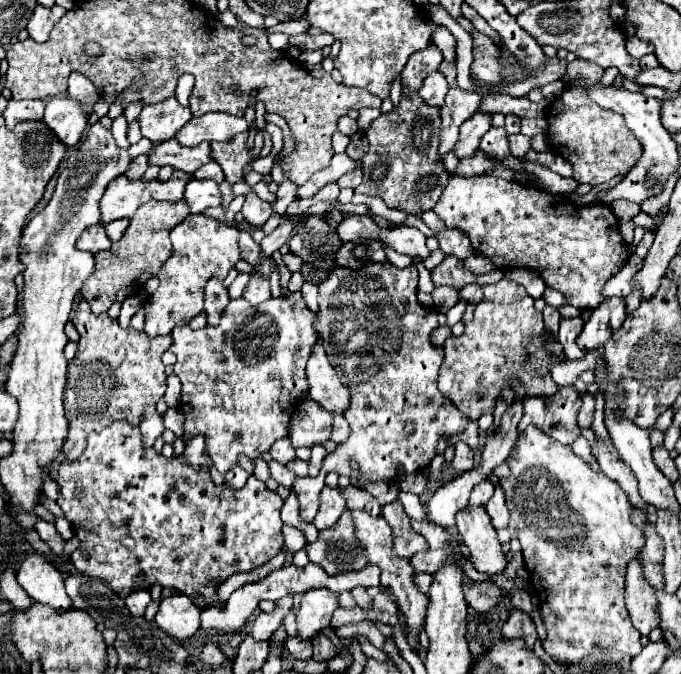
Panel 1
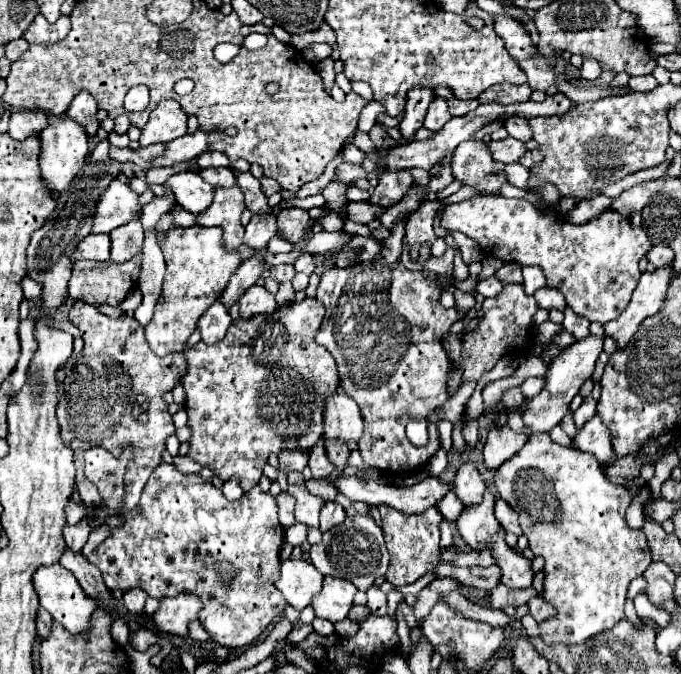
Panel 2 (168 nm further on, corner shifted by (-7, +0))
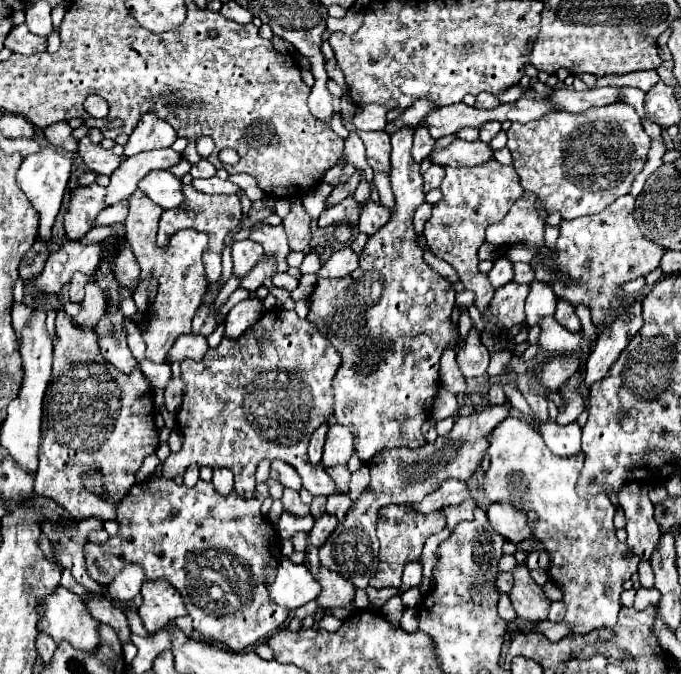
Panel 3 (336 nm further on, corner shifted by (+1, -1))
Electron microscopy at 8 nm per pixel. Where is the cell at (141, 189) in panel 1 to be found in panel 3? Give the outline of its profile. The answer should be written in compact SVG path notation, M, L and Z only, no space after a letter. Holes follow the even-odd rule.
M99 184L81 186L73 192L69 212L65 214L65 236L81 240L93 226L101 210L105 210L105 188Z

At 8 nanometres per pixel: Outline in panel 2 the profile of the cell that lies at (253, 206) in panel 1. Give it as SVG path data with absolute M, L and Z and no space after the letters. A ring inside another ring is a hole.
M253 215L249 225L245 227L245 237L243 245L247 245L253 251L263 251L267 249L271 237L275 237L277 225L275 225L275 215Z

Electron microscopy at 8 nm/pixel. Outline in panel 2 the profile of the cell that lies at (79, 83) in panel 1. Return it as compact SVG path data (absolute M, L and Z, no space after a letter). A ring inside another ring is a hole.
M83 91L73 99L73 103L67 111L67 117L71 117L73 121L79 121L83 125L83 129L87 131L87 135L93 137L93 135L97 135L97 129L99 129L99 121L95 117L95 113L97 113L95 99L87 91Z

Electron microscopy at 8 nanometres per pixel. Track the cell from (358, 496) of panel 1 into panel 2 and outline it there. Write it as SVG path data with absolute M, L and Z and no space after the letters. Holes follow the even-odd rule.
M337 495L337 497L335 497L335 501L345 509L345 513L347 513L347 515L357 515L357 513L367 515L367 513L369 513L369 509L367 509L367 505L365 505L365 503L353 503L353 501L349 501L345 495Z

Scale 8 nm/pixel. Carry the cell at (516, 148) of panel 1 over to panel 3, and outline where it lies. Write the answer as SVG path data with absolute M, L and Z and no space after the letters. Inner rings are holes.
M453 140L451 146L433 152L431 160L439 166L477 166L493 158L493 148L487 142Z

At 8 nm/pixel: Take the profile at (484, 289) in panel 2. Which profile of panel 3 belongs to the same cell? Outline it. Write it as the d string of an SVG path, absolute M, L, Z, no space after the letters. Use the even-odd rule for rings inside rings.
M497 258L491 272L487 274L487 278L489 278L489 284L493 288L505 286L507 282L513 280L513 264L507 258Z

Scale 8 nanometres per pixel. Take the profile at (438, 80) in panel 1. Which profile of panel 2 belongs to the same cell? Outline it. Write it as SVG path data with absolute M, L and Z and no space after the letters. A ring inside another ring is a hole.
M433 99L433 103L429 105L427 109L427 117L425 117L425 129L429 131L437 131L437 129L443 129L443 125L451 119L451 113L449 113L449 103L445 99Z

